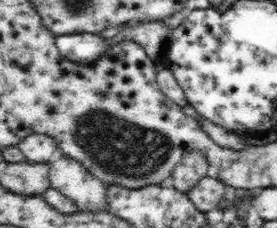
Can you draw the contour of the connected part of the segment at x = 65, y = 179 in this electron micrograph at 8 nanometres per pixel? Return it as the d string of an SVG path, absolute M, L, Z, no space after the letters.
M58 156L49 162L50 187L75 201L78 211L102 212L107 207L107 185L81 163Z

